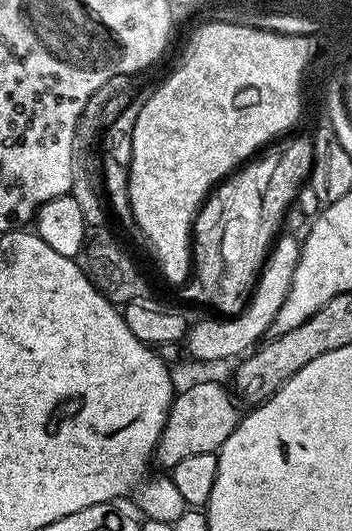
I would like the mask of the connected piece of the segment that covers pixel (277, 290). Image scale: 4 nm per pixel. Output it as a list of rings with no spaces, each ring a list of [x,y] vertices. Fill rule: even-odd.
[[[279,237],[262,266],[262,275],[254,286],[250,303],[236,315],[226,316],[221,320],[217,317],[210,318],[207,322],[196,323],[195,326],[193,323],[184,339],[187,352],[198,362],[226,362],[229,358],[241,359],[247,352],[253,351],[260,340],[267,337],[270,325],[276,320],[276,312],[280,312],[280,304],[284,304],[288,296],[292,272],[298,263],[299,249],[297,237]]]

